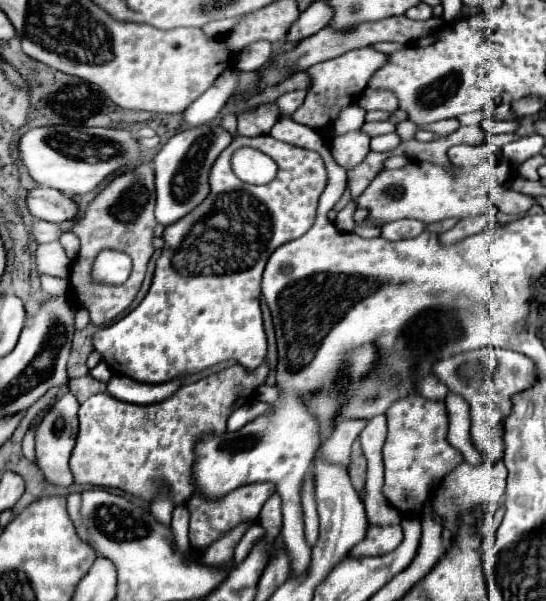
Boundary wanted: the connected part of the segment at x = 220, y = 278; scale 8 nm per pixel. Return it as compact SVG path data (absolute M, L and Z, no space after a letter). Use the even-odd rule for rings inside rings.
M238 136L212 166L210 188L210 196L196 210L192 210L192 214L172 226L166 226L162 236L162 256L156 262L154 280L146 298L130 314L94 334L94 348L102 354L102 360L112 368L112 372L124 374L138 382L160 384L192 376L224 360L236 360L248 372L256 370L264 362L266 334L258 302L262 272L272 250L292 238L300 238L314 224L318 198L326 188L326 168L320 154L312 150L284 144L272 136ZM244 146L268 154L278 164L278 176L270 184L246 184L232 172L230 158Z

